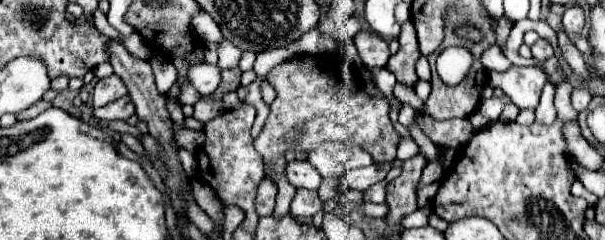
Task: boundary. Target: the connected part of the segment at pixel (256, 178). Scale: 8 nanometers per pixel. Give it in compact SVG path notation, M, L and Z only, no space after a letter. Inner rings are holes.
M243 104L237 110L225 110L221 116L205 124L207 142L199 152L201 178L217 192L221 204L237 204L249 216L257 216L255 214L257 186L265 178L263 158L255 150L253 138L249 134L253 120L255 120L255 108L251 104Z

